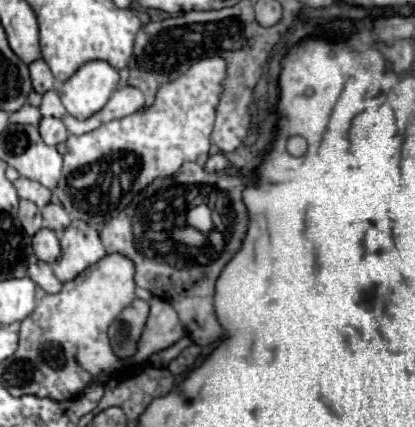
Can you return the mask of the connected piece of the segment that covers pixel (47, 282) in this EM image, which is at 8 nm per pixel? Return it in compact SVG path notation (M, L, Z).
M32 262L28 266L28 276L48 294L62 290L62 282L54 276L52 268L46 262Z

